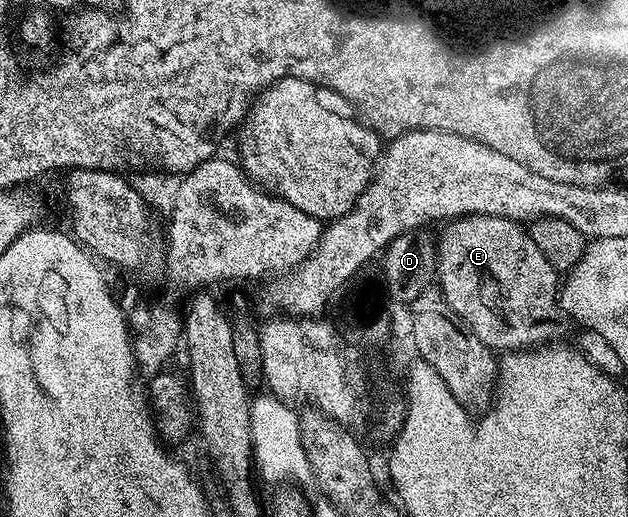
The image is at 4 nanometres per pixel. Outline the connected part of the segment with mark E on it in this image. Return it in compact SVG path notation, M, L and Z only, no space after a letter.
M463 216L444 225L441 237L436 237L437 274L436 287L441 289L447 306L462 325L492 348L494 353L524 352L549 346L560 334L559 317L559 273L543 258L543 250L535 246L528 231L518 221L502 216Z

